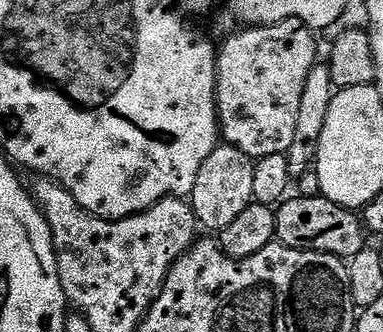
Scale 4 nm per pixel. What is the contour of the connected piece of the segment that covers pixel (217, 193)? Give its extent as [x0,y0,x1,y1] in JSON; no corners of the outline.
[188,145,255,233]

